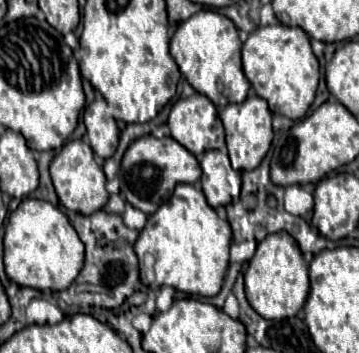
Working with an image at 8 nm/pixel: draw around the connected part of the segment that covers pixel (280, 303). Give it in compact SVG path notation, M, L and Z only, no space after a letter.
M285 231L271 233L257 245L257 251L245 271L245 293L249 305L253 305L253 309L257 309L265 319L287 319L297 315L309 293L307 271L309 269L297 241Z

